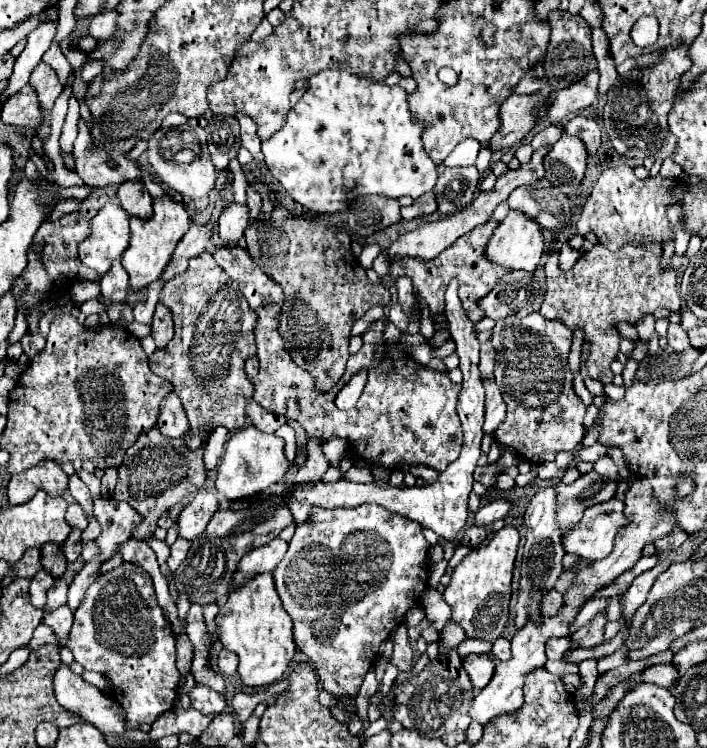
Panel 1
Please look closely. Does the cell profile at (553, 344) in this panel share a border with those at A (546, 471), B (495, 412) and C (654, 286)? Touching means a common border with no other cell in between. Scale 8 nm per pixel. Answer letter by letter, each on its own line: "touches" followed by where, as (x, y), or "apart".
A: touches (544, 461)
B: touches (505, 405)
C: touches (556, 320)

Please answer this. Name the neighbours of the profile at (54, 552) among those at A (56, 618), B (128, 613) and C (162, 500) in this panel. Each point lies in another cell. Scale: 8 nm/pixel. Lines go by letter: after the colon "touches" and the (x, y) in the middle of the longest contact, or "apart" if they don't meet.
A: apart
B: apart
C: apart

